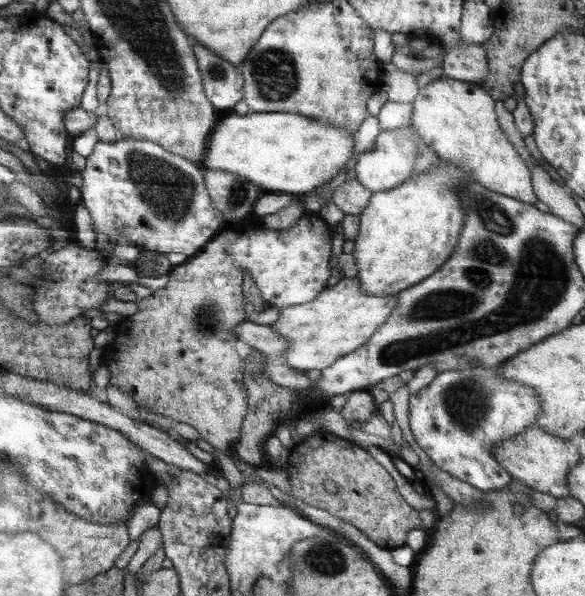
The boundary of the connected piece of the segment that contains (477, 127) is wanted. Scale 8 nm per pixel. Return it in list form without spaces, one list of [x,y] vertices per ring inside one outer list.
[[[441,75],[420,88],[412,105],[411,125],[440,159],[460,166],[470,180],[495,193],[532,205],[539,199],[534,183],[530,183],[530,171],[526,163],[500,129],[494,111],[495,98],[481,84]]]

